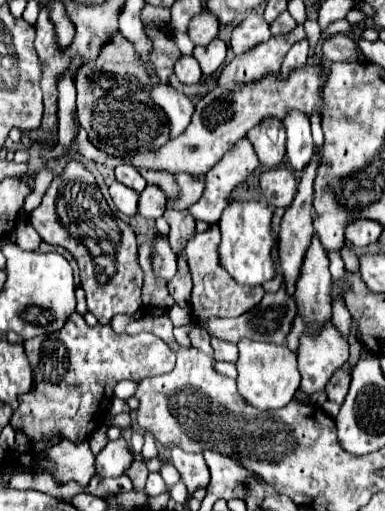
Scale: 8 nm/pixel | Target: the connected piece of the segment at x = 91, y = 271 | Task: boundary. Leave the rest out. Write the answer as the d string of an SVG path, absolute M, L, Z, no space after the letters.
M70 161L64 173L58 177L62 183L52 183L42 203L30 213L30 223L50 245L60 245L76 259L80 267L80 287L86 293L88 311L102 323L118 313L132 315L142 305L142 269L138 265L136 233L128 225L128 231L112 215L106 199L102 197L94 175L84 169L82 163Z

